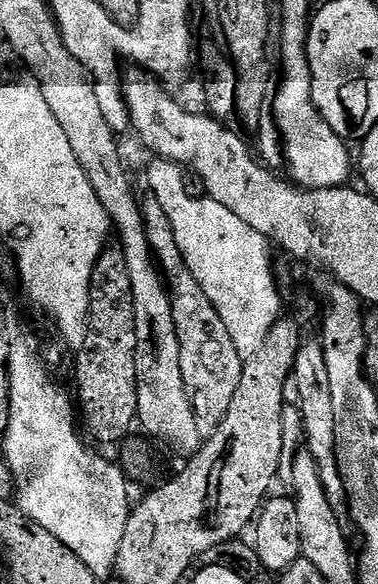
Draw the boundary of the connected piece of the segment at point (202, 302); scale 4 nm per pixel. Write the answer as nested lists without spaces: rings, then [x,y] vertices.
[[[154,194],[141,200],[141,213],[145,219],[147,242],[153,251],[163,279],[168,287],[173,302],[173,317],[179,338],[179,367],[183,369],[183,382],[193,397],[195,422],[199,426],[202,438],[208,438],[217,431],[219,422],[227,418],[227,410],[231,410],[231,402],[235,398],[235,390],[239,386],[243,360],[236,353],[224,320],[219,316],[212,302],[204,293],[203,287],[195,278],[180,252],[179,242],[175,238],[172,222],[164,213],[159,198]]]

